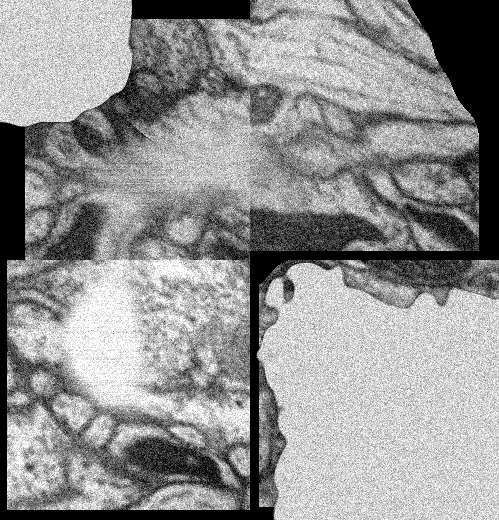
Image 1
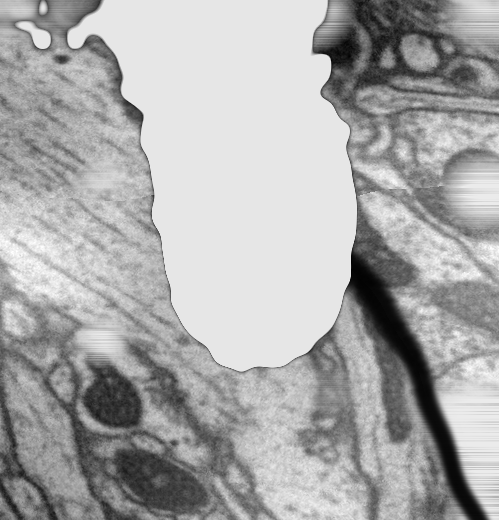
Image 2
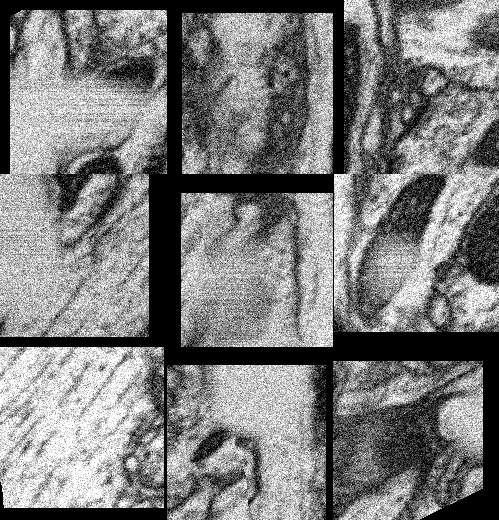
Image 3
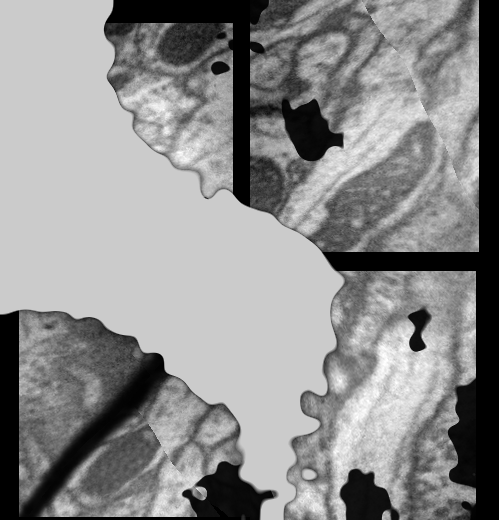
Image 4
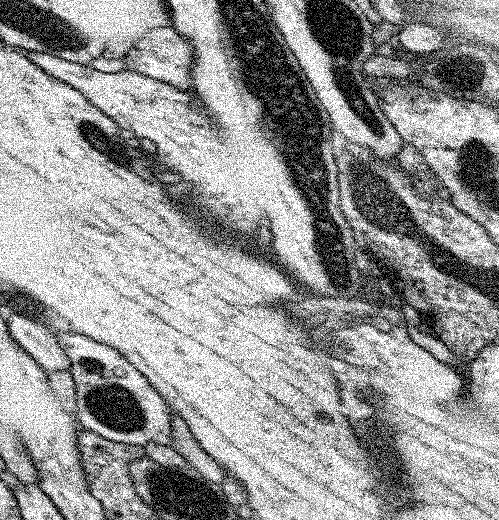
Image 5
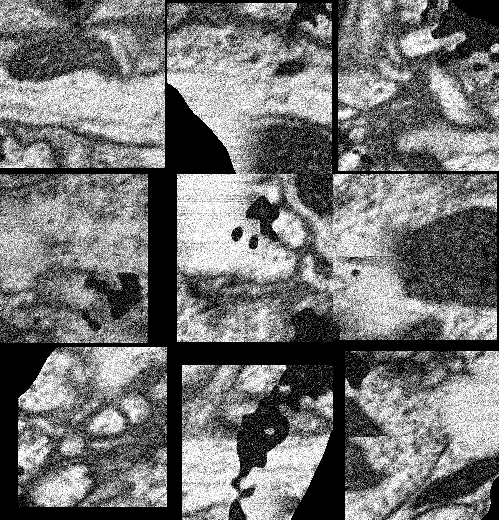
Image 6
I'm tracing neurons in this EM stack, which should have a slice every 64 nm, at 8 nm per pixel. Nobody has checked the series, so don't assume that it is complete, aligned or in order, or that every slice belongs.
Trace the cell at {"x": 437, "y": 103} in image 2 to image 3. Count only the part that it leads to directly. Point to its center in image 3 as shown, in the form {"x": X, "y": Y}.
{"x": 407, "y": 388}

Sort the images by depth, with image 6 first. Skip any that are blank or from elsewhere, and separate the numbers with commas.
6, 1, 4, 3, 2, 5

